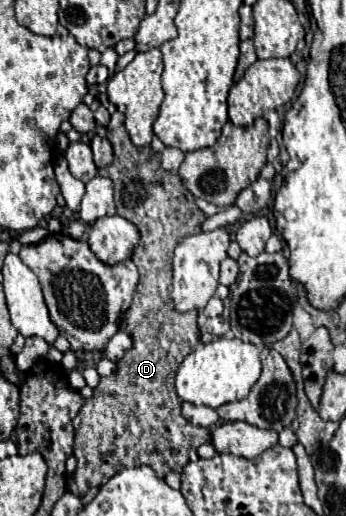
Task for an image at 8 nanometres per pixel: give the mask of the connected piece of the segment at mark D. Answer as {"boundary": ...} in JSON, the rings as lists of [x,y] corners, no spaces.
{"boundary":[[[114,112],[110,118],[108,140],[114,146],[114,162],[98,174],[108,176],[114,182],[118,214],[128,218],[140,230],[140,242],[132,254],[132,262],[140,272],[140,282],[134,302],[122,320],[122,330],[128,330],[134,346],[118,362],[118,372],[100,380],[94,396],[84,402],[80,414],[74,418],[74,456],[78,468],[68,482],[68,490],[78,496],[86,494],[90,482],[102,486],[120,472],[120,466],[130,468],[136,466],[136,462],[138,466],[150,466],[160,478],[168,474],[168,464],[170,470],[180,472],[184,464],[190,462],[190,454],[196,452],[194,446],[198,448],[212,442],[206,428],[192,426],[180,414],[182,402],[174,388],[174,376],[184,356],[188,356],[200,342],[200,332],[196,326],[196,312],[176,314],[170,298],[172,250],[182,238],[198,234],[206,216],[198,210],[194,196],[188,194],[180,178],[160,166],[160,154],[150,146],[132,146],[120,112]]]}

